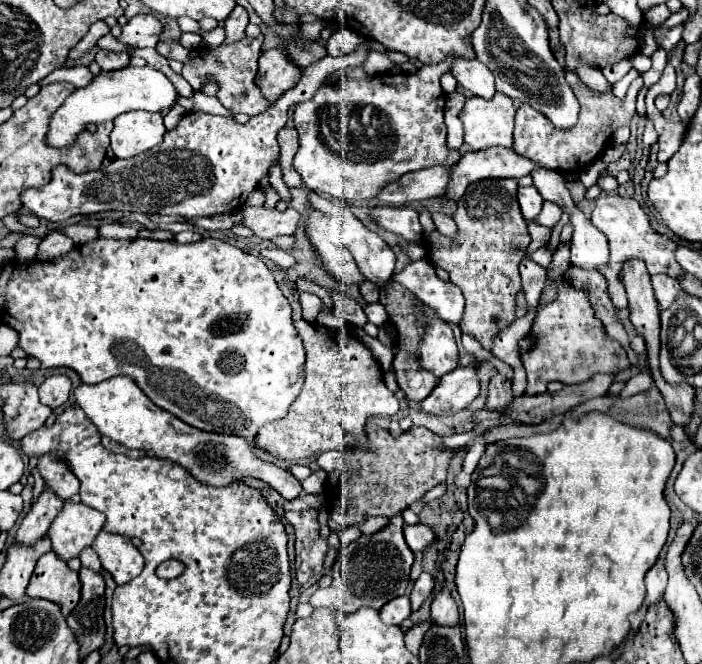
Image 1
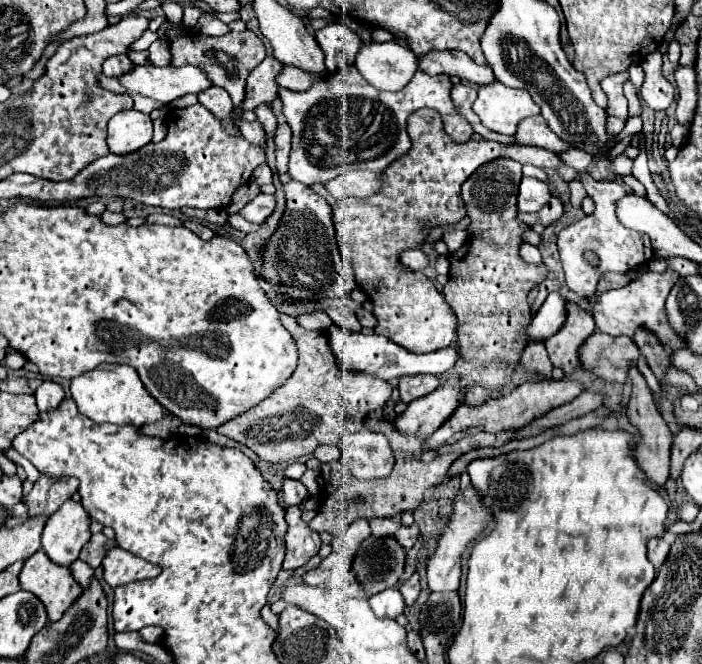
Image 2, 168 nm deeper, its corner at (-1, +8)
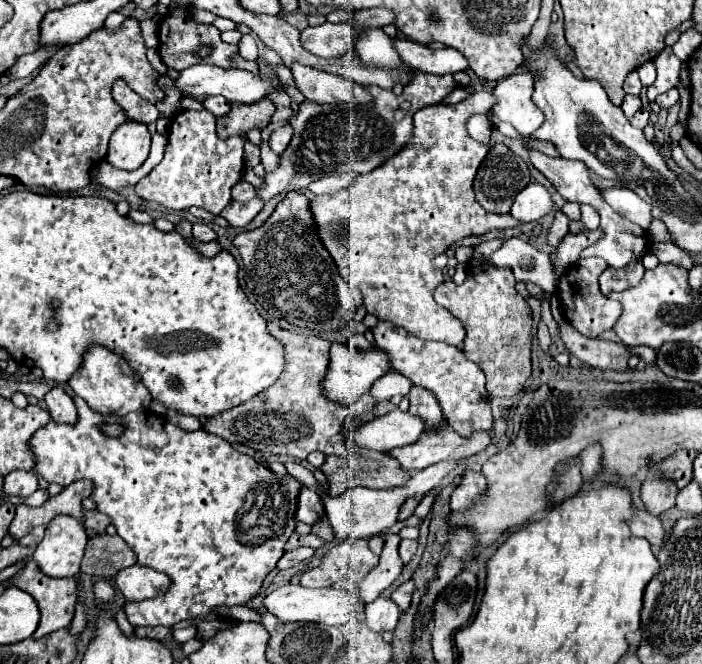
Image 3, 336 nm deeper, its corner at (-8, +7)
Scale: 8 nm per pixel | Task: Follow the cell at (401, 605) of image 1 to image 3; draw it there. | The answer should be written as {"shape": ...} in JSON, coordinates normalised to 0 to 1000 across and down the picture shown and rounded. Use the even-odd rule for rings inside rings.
{"shape":[[[538,899],[536,905],[524,908],[519,917],[519,938],[527,950],[536,950],[536,953],[561,950],[567,929],[570,929],[570,917],[564,914],[564,908],[547,899]]]}

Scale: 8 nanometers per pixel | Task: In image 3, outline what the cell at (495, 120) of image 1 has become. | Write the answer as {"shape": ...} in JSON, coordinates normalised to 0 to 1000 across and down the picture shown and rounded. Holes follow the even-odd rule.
{"shape":[[[746,107],[715,119],[704,131],[707,161],[701,170],[715,182],[729,185],[744,206],[758,203],[775,185],[775,170],[758,152],[761,122],[761,113]]]}

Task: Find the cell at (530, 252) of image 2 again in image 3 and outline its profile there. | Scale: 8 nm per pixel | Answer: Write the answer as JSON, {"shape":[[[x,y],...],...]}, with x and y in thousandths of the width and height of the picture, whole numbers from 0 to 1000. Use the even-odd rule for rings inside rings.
{"shape":[[[721,360],[715,372],[701,381],[698,396],[712,405],[726,405],[736,423],[759,425],[785,443],[792,438],[795,420],[783,402],[781,384],[744,360]]]}

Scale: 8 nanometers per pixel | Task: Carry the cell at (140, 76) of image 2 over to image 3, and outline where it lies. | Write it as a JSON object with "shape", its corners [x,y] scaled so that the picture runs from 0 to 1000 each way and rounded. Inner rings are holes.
{"shape":[[[279,98],[268,101],[256,110],[256,119],[251,122],[251,131],[259,140],[271,140],[279,149],[293,149],[299,143],[316,143],[328,155],[342,155],[342,158],[359,158],[376,146],[382,146],[387,137],[405,137],[405,125],[396,116],[382,116],[376,110],[359,110],[359,107],[345,107],[345,104],[316,104],[305,98]]]}

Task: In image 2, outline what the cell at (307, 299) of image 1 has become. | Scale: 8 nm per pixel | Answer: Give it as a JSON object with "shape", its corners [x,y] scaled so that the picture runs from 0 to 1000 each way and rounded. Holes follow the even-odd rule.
{"shape":[[[452,467],[452,470],[443,470],[443,473],[432,473],[432,476],[423,476],[423,485],[437,494],[437,497],[466,497],[474,482],[469,479],[469,473]]]}

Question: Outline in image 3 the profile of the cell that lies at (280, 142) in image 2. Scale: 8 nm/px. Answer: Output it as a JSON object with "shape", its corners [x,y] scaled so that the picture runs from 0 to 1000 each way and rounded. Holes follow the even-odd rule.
{"shape":[[[405,188],[399,194],[393,194],[387,203],[385,203],[385,224],[399,233],[399,227],[405,227],[405,221],[410,221],[410,212],[416,209],[416,191]]]}

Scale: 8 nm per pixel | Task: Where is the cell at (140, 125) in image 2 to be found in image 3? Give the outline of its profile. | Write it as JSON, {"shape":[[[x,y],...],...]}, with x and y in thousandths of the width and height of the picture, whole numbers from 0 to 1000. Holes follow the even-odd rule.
{"shape":[[[174,185],[157,206],[151,242],[168,255],[197,255],[214,227],[214,200],[205,185]]]}

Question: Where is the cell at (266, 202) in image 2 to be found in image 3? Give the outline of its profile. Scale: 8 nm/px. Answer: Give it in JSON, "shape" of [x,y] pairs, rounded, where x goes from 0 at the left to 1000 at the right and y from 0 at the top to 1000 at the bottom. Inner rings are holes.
{"shape":[[[356,300],[350,306],[339,306],[339,303],[328,303],[325,312],[319,312],[319,318],[313,321],[328,342],[348,342],[353,339],[368,318],[376,312],[376,306],[370,306],[370,300]]]}

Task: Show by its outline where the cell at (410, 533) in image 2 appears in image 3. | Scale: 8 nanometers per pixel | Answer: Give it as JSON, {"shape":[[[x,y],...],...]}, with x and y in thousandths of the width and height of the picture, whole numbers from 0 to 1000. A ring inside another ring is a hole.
{"shape":[[[573,812],[573,818],[570,818],[570,842],[573,842],[575,851],[590,839],[593,821],[595,821],[595,818],[593,818],[590,812]]]}

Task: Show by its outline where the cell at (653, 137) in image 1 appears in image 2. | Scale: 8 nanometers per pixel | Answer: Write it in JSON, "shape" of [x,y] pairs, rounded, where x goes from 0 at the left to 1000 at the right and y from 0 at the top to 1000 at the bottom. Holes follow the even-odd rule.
{"shape":[[[933,75],[930,81],[922,81],[913,93],[919,107],[919,123],[913,130],[913,148],[925,163],[936,166],[950,166],[962,148],[962,133],[959,127],[944,114],[943,81]]]}

